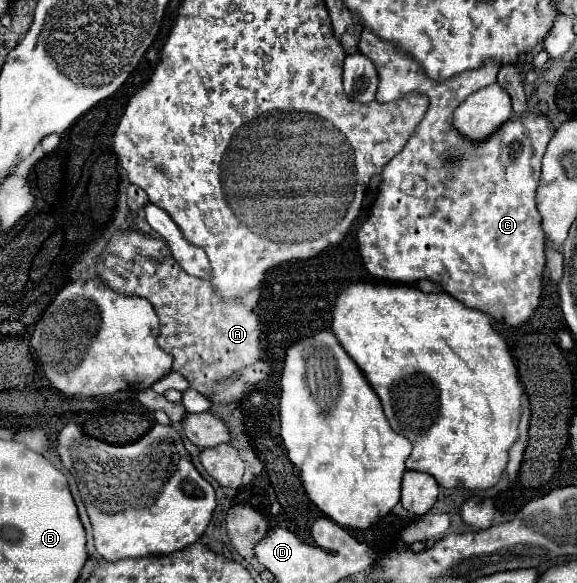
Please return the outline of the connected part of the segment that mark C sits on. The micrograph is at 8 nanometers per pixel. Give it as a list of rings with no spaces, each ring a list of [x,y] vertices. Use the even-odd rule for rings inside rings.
[[[363,31],[359,51],[367,55],[377,73],[377,101],[388,103],[407,93],[423,93],[429,97],[429,111],[415,129],[407,145],[381,171],[379,195],[365,223],[357,229],[357,241],[363,265],[377,281],[388,284],[413,285],[421,279],[435,281],[445,293],[471,309],[503,321],[507,325],[525,323],[541,297],[543,269],[545,269],[545,241],[535,205],[535,193],[541,173],[541,157],[553,135],[553,125],[545,115],[527,113],[521,119],[507,121],[497,133],[483,143],[469,143],[451,125],[453,111],[479,87],[491,85],[497,79],[499,65],[487,63],[477,71],[457,75],[449,81],[429,81],[421,67],[391,43],[381,41],[375,33]]]

